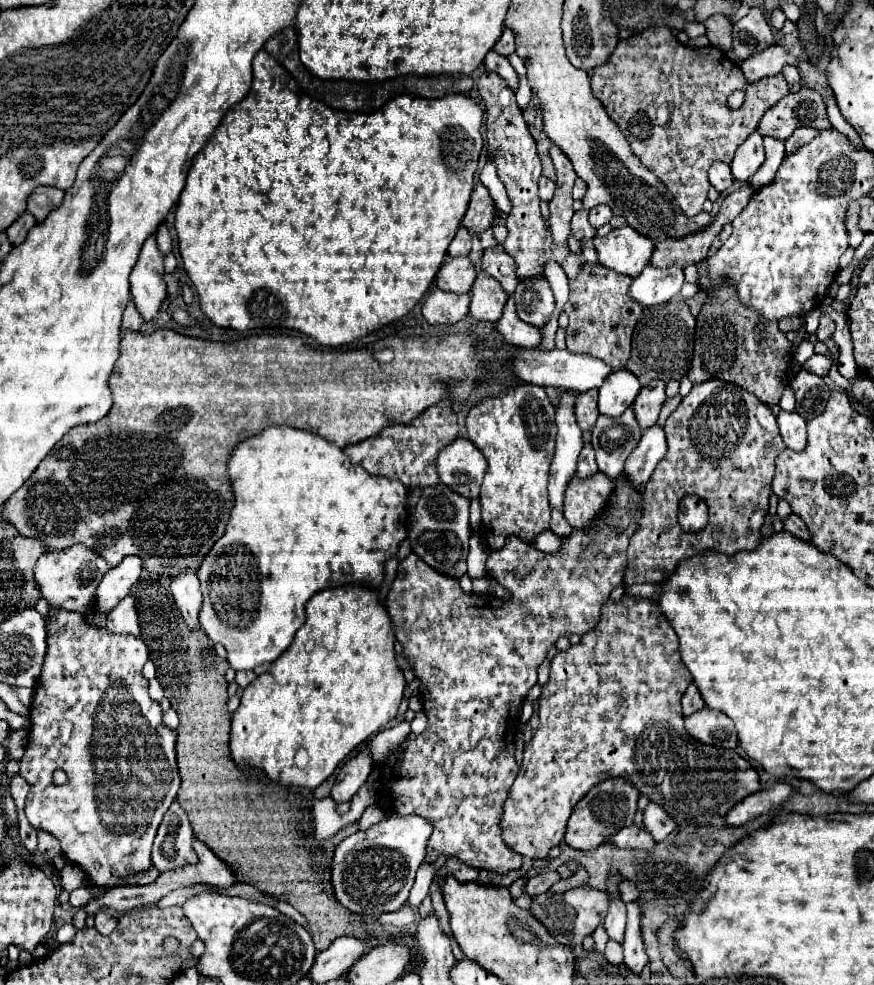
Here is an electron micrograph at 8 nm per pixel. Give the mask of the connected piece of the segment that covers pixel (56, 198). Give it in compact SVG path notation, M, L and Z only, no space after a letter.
M39 186L27 200L27 210L37 218L37 222L43 222L49 212L57 210L63 202L65 192L53 186Z

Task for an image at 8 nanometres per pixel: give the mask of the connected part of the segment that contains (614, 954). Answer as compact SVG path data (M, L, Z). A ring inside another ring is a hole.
M609 940L607 948L605 948L605 958L607 958L607 962L621 964L623 962L623 948L621 948L621 944L615 942L615 940Z

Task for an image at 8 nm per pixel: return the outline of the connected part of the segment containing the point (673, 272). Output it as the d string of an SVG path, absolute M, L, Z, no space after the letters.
M647 266L631 284L631 298L639 300L643 306L669 302L675 294L679 294L685 282L685 274L681 268L653 268Z

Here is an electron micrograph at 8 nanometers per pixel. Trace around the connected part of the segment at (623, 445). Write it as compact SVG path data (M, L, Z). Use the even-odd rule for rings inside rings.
M627 408L621 416L601 414L591 432L593 432L591 444L595 448L599 470L611 480L615 480L615 476L623 472L627 456L633 452L641 436L641 428L635 418L635 412ZM629 436L633 440L627 440Z

